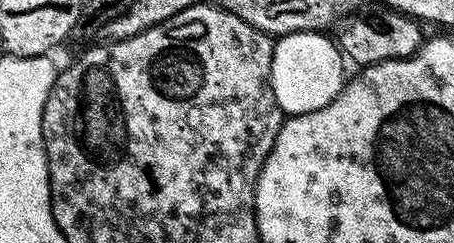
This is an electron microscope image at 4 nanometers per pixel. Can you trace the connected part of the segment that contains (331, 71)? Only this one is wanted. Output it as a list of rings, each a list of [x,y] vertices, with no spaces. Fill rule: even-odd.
[[[300,34],[280,39],[275,44],[271,81],[273,94],[284,117],[300,116],[321,110],[333,98],[341,83],[339,68],[335,65],[336,49],[326,44],[319,34]]]

